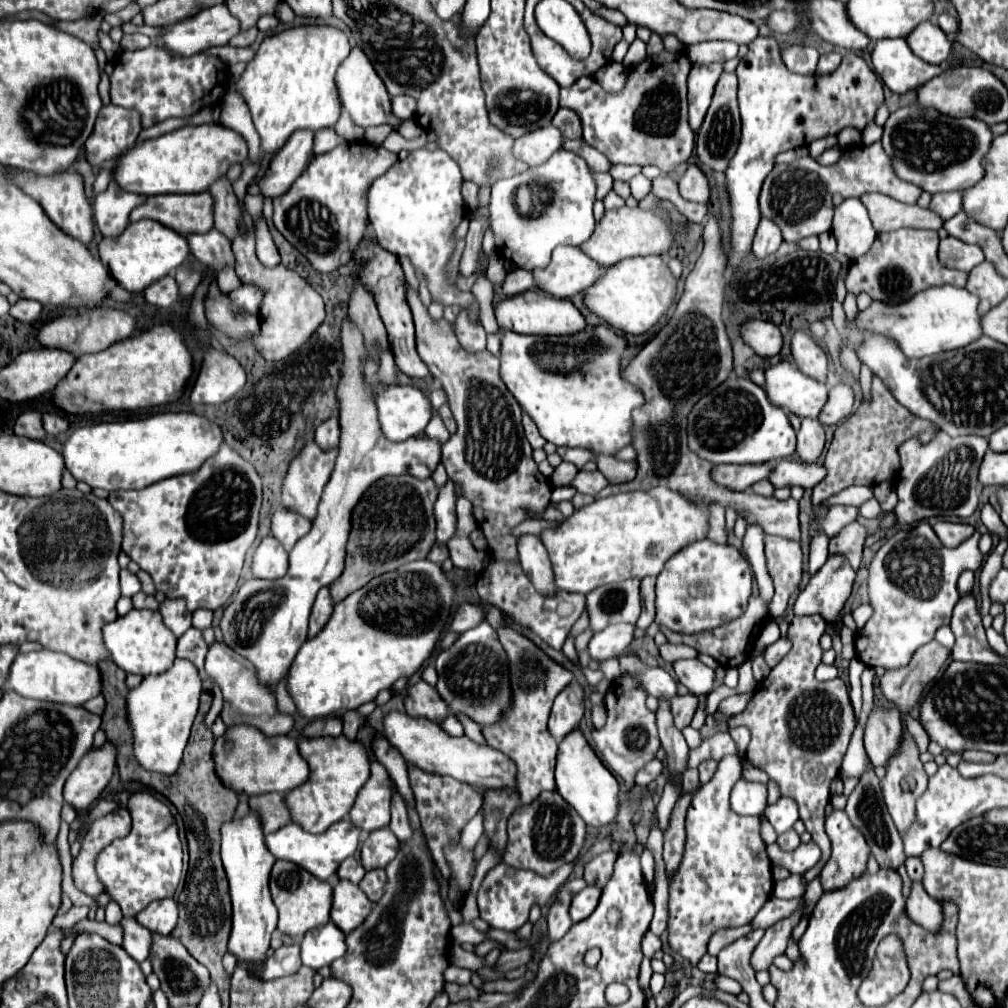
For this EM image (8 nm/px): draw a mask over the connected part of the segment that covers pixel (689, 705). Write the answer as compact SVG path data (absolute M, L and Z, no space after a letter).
M685 694L685 696L673 696L671 698L671 712L673 712L673 718L675 718L675 726L679 730L683 730L685 726L689 726L695 710L697 710L697 696L693 694Z

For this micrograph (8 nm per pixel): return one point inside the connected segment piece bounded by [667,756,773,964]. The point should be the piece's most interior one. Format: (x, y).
(724, 878)

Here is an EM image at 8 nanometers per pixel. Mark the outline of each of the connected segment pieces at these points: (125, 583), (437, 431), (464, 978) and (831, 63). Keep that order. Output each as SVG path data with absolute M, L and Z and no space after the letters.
M121 570L121 594L123 596L135 596L139 590L141 590L139 578L129 570Z
M433 414L433 422L425 428L425 434L427 434L427 438L437 440L439 444L443 444L445 440L449 440L449 436L451 436L447 432L447 428L445 428L445 424L443 424L443 420L441 420L439 414Z
M449 966L445 970L445 982L457 982L457 984L469 984L471 982L471 970L459 968L459 966Z
M839 52L823 54L819 58L819 64L817 64L817 74L831 74L833 70L837 70L839 64L841 64L841 54Z

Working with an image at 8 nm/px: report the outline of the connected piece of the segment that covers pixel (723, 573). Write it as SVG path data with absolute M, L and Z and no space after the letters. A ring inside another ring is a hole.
M701 540L689 544L675 556L671 556L657 576L657 626L665 626L673 632L705 632L713 630L729 620L735 620L745 612L747 600L753 592L751 566L741 550L731 544L715 544Z

